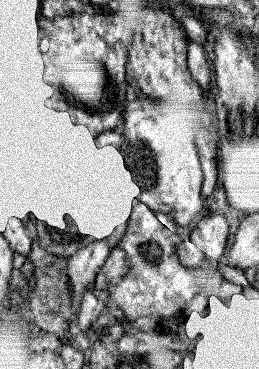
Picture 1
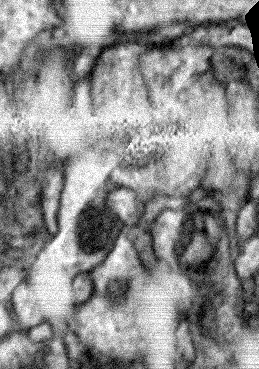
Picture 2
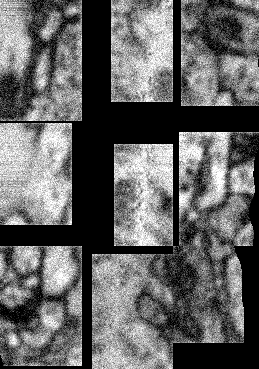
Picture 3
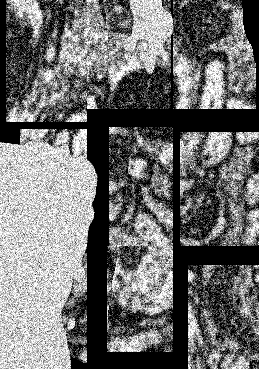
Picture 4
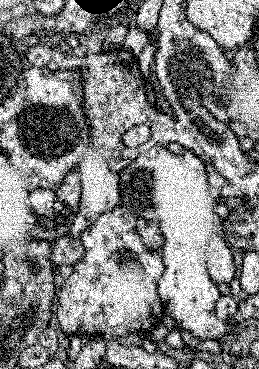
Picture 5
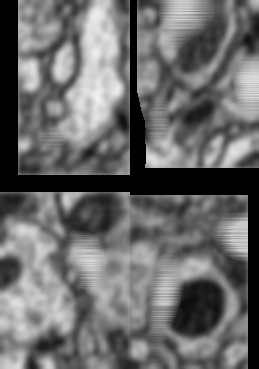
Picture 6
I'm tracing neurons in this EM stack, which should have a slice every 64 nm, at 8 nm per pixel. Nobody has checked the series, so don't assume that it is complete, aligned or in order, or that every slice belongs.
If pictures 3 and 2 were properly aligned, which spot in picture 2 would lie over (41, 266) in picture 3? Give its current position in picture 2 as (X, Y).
(42, 321)

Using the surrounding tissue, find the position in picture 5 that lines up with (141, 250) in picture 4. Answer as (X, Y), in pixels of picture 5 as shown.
(118, 263)

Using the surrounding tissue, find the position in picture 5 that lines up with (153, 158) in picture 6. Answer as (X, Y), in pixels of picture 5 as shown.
(254, 181)

